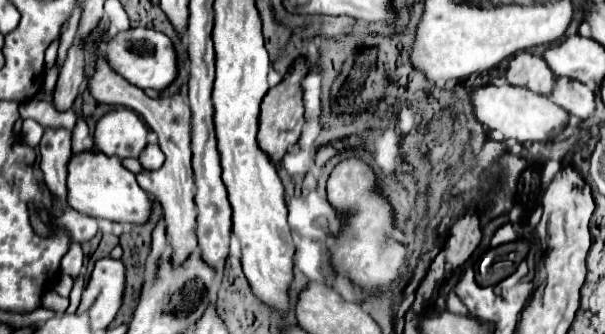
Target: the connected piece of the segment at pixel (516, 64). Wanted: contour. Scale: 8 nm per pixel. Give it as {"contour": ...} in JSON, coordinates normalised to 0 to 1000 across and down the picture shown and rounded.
{"contour":[[[858,156],[841,180],[841,198],[831,234],[848,257],[871,257],[881,275],[907,281],[914,269],[914,216],[894,168]]]}

